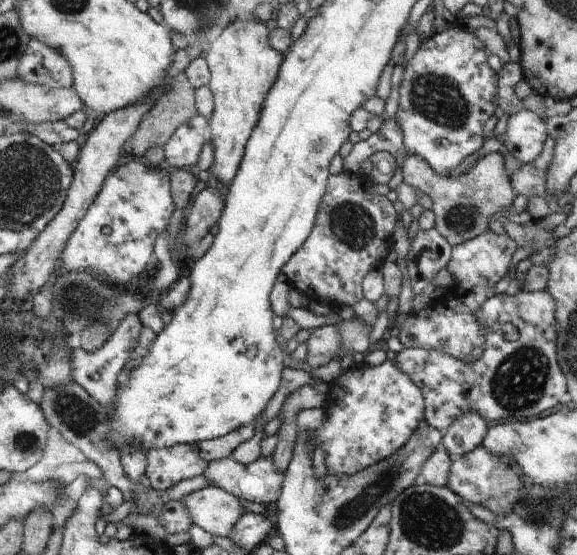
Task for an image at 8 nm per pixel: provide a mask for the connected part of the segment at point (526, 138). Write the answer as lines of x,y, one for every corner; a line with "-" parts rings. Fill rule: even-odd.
524,109
509,116
501,147
508,151
509,155
526,164
535,161
541,155
543,144
548,139
545,121
537,113

